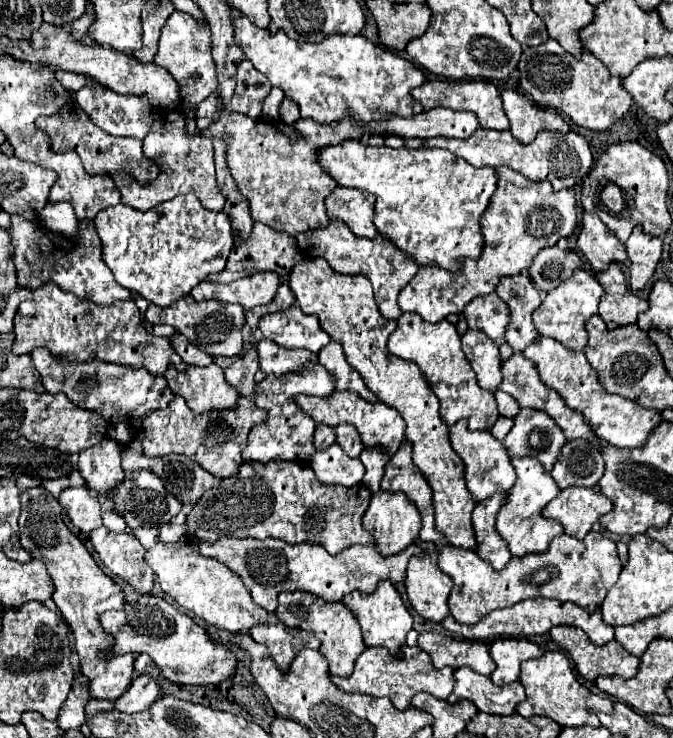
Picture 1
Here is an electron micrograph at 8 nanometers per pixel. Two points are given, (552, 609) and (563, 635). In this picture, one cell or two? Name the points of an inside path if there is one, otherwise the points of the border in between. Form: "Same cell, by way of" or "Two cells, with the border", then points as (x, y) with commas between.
Two cells, with the border (548, 636), (549, 631), (554, 626), (566, 625), (581, 628), (586, 633), (586, 636), (598, 646), (609, 644), (614, 640)

